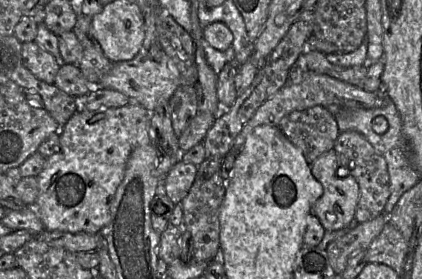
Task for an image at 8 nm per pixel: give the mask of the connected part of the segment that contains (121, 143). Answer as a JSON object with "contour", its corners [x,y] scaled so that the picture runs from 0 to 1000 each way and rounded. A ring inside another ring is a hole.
{"contour":[[[301,373],[291,384],[251,387],[230,398],[211,398],[204,391],[192,391],[187,384],[187,391],[164,427],[156,448],[142,459],[140,541],[109,570],[109,588],[104,606],[88,631],[92,695],[88,720],[78,738],[102,799],[107,824],[166,832],[166,835],[206,832],[213,839],[242,835],[249,824],[249,817],[256,810],[263,789],[265,731],[273,710],[277,674],[294,642],[299,588],[310,545],[332,520],[358,513],[358,502],[353,495],[353,448],[358,430],[358,401],[363,398],[351,398],[336,376],[308,376],[308,373]]]}

